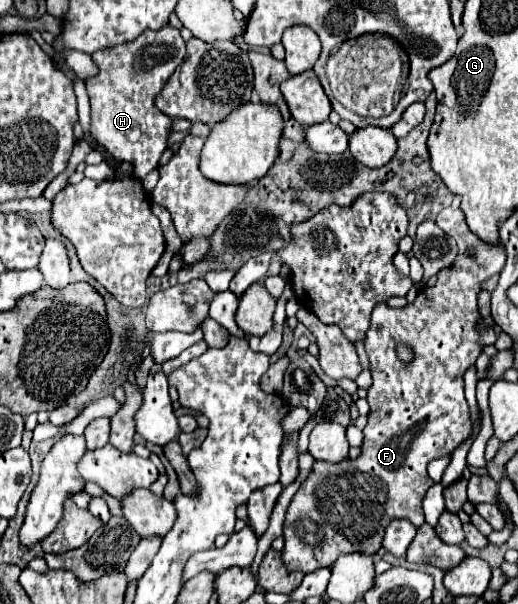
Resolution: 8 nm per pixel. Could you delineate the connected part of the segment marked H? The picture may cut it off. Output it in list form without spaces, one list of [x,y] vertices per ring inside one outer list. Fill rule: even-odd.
[[[167,25],[159,31],[143,31],[137,39],[129,43],[121,43],[117,47],[99,49],[91,55],[95,65],[99,67],[99,73],[87,79],[87,93],[91,101],[91,127],[89,133],[117,159],[117,161],[133,161],[135,163],[135,175],[145,177],[149,171],[153,171],[159,165],[161,153],[167,149],[167,137],[171,133],[171,117],[163,115],[155,105],[155,95],[163,89],[171,73],[177,69],[177,65],[185,57],[185,41],[179,35],[179,29]]]

